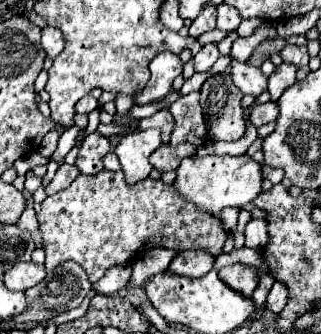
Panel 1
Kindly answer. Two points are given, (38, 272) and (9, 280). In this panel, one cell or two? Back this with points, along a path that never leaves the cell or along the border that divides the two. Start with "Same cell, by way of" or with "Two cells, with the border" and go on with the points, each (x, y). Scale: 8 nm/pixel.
Same cell, by way of (23, 274)

